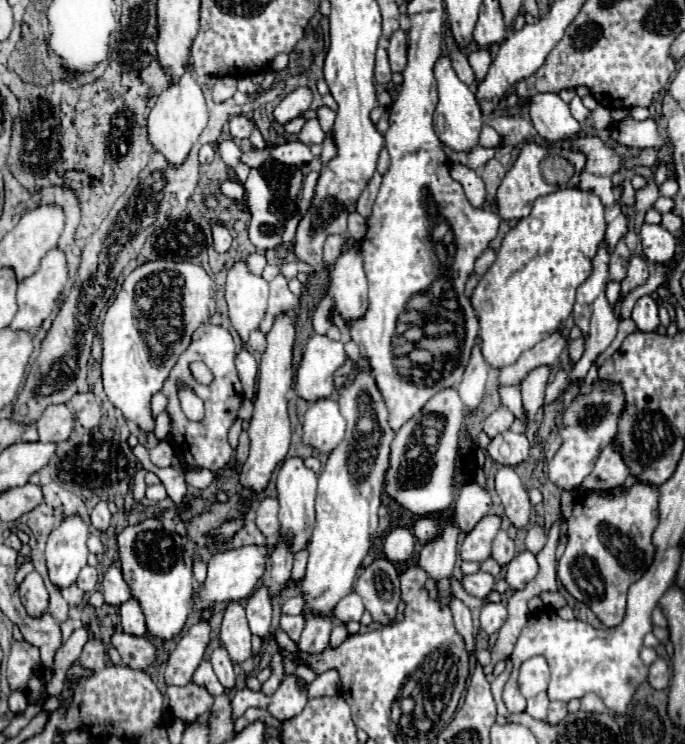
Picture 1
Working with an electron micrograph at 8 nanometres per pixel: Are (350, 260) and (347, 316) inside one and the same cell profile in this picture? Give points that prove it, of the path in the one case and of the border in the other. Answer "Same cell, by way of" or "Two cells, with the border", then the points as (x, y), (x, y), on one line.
Same cell, by way of (353, 288)

